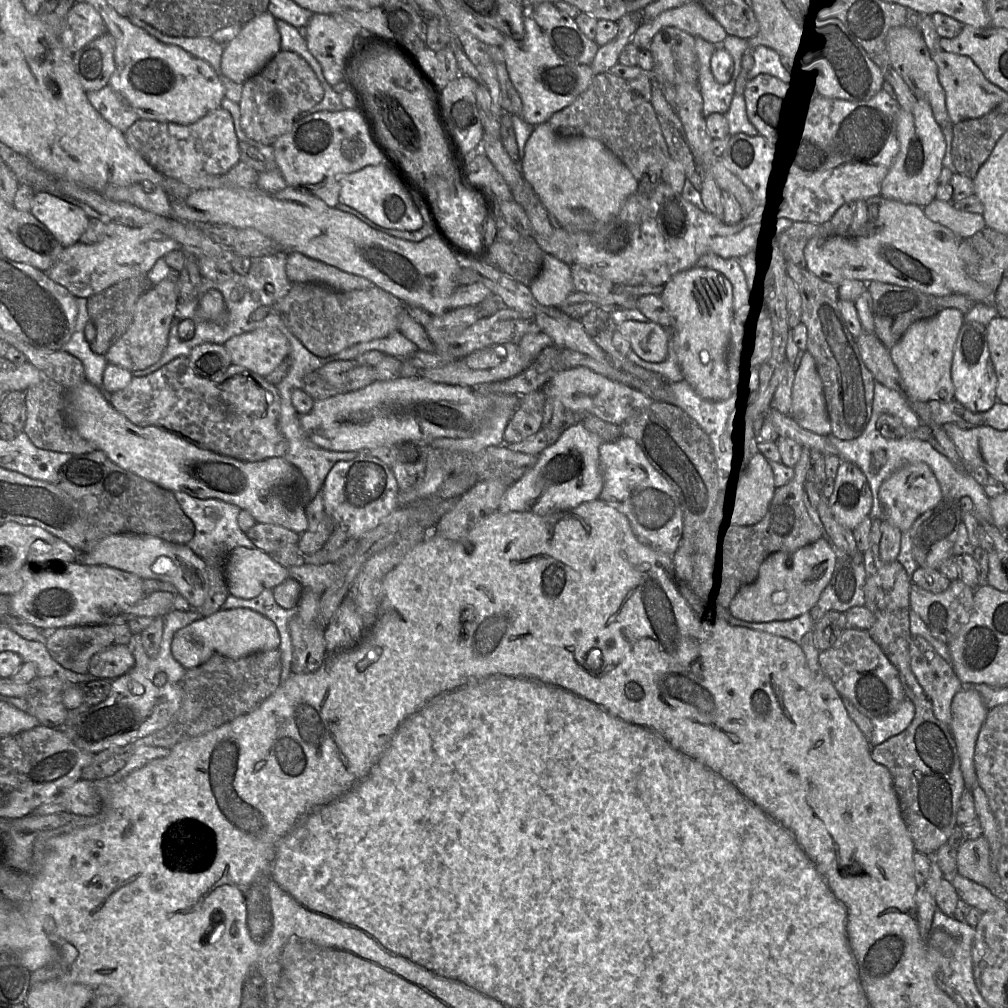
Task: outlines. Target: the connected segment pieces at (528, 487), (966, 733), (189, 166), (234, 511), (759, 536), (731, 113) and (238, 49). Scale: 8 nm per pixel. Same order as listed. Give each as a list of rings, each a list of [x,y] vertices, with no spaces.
[[[592,411],[583,415],[582,422],[563,426],[557,441],[538,454],[535,464],[506,490],[498,511],[508,513],[526,510],[544,514],[598,499],[603,488],[599,447],[622,435],[620,425],[607,422]]]
[[[962,688],[951,703],[950,731],[960,759],[966,789],[972,791],[979,782],[974,764],[974,750],[979,731],[989,709],[979,692]]]
[[[222,107],[193,123],[180,124],[139,118],[126,131],[130,146],[166,177],[177,180],[226,174],[240,160],[240,141],[230,112]]]
[[[173,492],[176,501],[184,513],[192,520],[195,526],[195,536],[187,545],[196,555],[203,560],[226,560],[228,554],[238,546],[247,548],[248,539],[246,532],[242,531],[238,524],[238,516],[241,508],[217,499],[198,499],[184,492]]]
[[[805,448],[800,461],[793,467],[795,475],[786,485],[777,487],[765,517],[751,527],[728,523],[715,533],[710,544],[712,579],[717,602],[728,610],[738,592],[753,583],[762,563],[775,552],[793,552],[822,538],[805,506],[803,495],[806,477],[813,468],[810,450]]]
[[[742,70],[736,79],[734,95],[725,119],[729,127],[729,135],[744,132],[749,135],[757,134],[757,129],[748,119],[744,100],[744,90],[747,83],[747,71]]]
[[[268,11],[245,23],[238,35],[224,47],[221,68],[229,79],[243,84],[247,79],[259,73],[281,50],[281,36],[276,18]]]

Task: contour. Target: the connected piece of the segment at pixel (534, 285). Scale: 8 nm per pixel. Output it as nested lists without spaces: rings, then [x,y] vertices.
[[[545,254],[542,268],[529,287],[540,304],[560,307],[574,290],[571,268],[554,255]]]

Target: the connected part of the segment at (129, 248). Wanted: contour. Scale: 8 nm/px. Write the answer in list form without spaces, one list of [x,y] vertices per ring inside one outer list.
[[[111,221],[106,224],[100,241],[93,244],[78,241],[61,248],[51,267],[44,273],[74,297],[88,298],[121,280],[147,275],[158,259],[176,249],[180,249],[180,245],[155,227],[130,227]]]

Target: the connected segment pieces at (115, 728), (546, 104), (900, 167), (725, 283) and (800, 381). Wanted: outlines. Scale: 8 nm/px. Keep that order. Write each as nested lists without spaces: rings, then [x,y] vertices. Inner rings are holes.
[[[133,634],[128,647],[135,658],[134,667],[114,679],[111,692],[105,701],[92,706],[72,723],[65,723],[61,728],[78,748],[95,755],[112,747],[125,746],[165,728],[181,706],[183,697],[181,681],[176,683],[167,681],[164,685],[157,686],[154,683],[154,674],[150,677],[148,669],[145,669],[150,657],[142,645],[141,634]]]
[[[529,13],[525,16],[524,28],[522,39],[505,36],[501,48],[510,79],[522,101],[521,117],[529,124],[539,125],[573,103],[588,88],[595,74],[591,65],[569,63],[558,56],[549,38]]]
[[[917,100],[911,111],[900,108],[896,134],[899,152],[882,182],[880,196],[923,208],[935,199],[946,148],[942,128],[936,122],[929,103]]]
[[[697,263],[686,270],[674,274],[663,286],[662,298],[673,319],[675,331],[675,351],[683,379],[693,386],[703,397],[722,401],[735,392],[728,391],[724,384],[727,379],[726,350],[729,337],[729,311],[732,303],[732,285],[727,276],[717,269],[698,266]]]
[[[805,352],[801,370],[796,374],[792,401],[792,418],[799,426],[818,435],[832,435],[822,379],[809,352]]]

